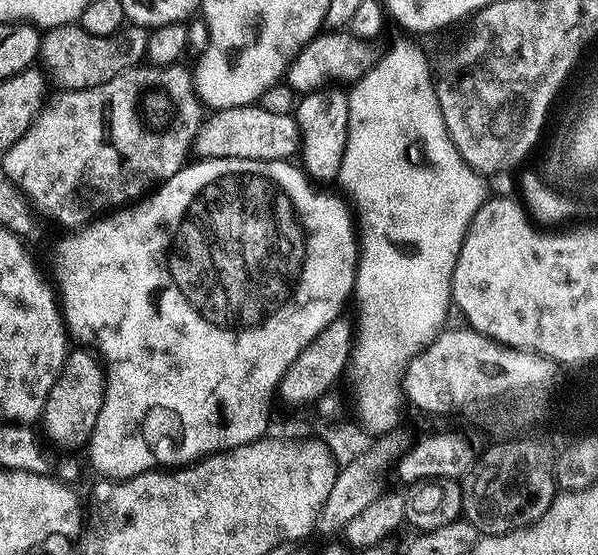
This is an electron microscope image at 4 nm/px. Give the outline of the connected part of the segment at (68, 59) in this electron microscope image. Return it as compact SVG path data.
M65 23L63 27L49 28L42 35L40 63L53 78L55 75L63 83L63 88L81 91L104 85L112 81L112 77L139 66L146 59L147 49L148 31L144 27L123 25L108 37L96 37L85 31L81 25Z

